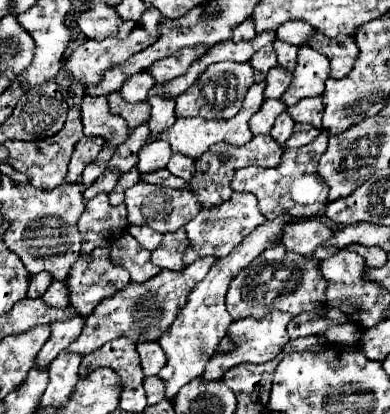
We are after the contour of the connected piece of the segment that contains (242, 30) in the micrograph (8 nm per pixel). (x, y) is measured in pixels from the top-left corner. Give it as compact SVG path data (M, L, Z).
M247 18L245 22L241 22L235 30L233 30L233 42L243 42L243 40L251 40L251 38L255 38L257 34L255 34L255 28L253 28L253 22L251 22L251 18Z

